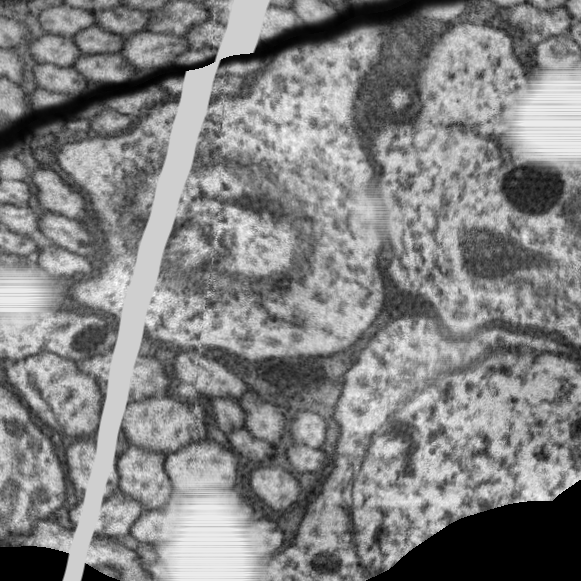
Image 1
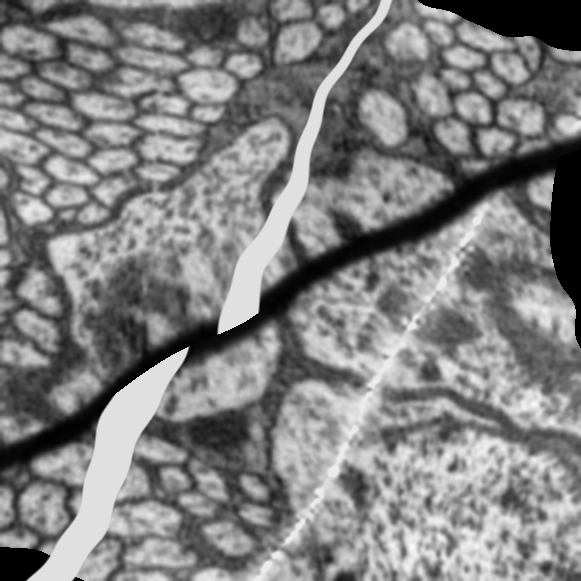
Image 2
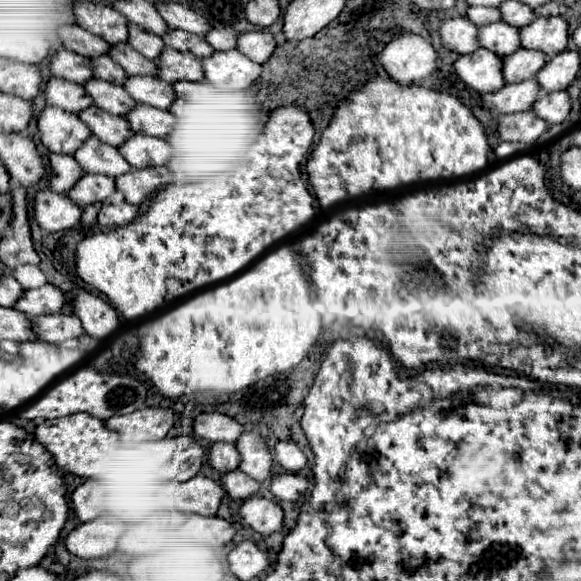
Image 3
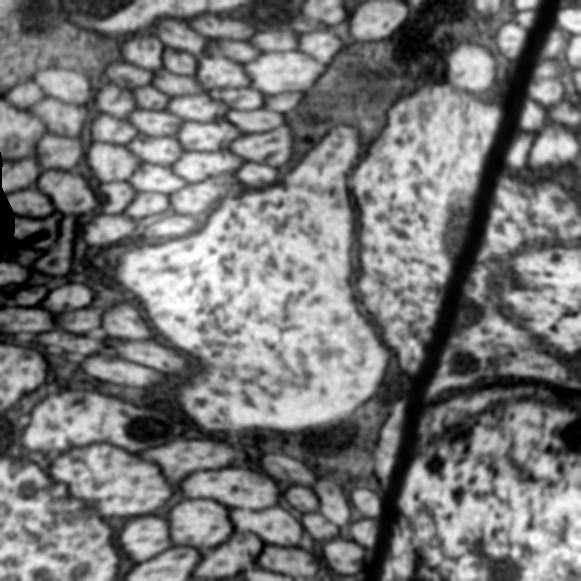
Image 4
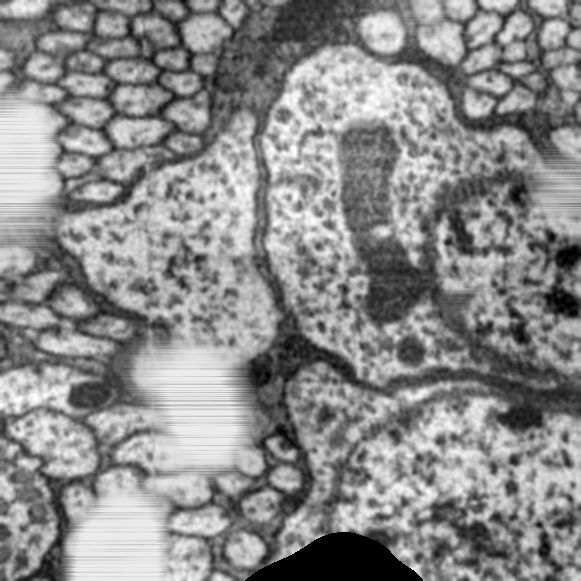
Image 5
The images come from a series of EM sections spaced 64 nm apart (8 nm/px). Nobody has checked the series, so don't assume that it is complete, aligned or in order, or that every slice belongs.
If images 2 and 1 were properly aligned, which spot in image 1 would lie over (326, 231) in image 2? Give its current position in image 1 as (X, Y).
(382, 111)

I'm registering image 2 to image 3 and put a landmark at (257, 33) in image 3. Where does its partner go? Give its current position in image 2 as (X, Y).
(254, 53)

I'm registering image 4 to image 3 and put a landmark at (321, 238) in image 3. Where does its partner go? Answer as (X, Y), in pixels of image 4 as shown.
(395, 295)

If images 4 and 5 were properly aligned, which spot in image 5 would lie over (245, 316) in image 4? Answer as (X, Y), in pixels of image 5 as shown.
(168, 278)

